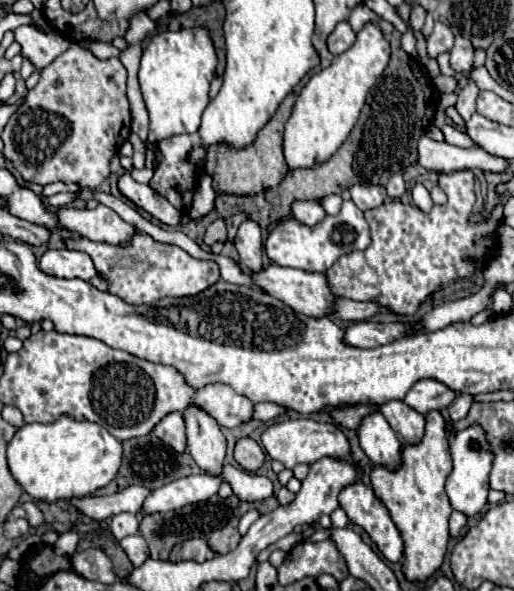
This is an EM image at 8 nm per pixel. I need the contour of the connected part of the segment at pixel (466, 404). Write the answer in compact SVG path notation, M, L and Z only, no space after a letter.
M459 394L457 398L455 398L455 404L451 404L451 410L449 410L449 416L451 416L451 420L461 420L461 418L465 418L467 416L467 412L469 412L469 408L473 406L473 396L467 396L467 394Z

